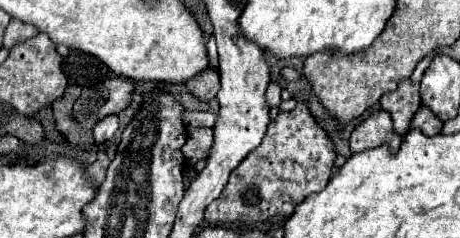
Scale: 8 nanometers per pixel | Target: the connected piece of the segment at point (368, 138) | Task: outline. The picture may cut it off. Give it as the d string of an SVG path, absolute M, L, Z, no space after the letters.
M377 110L353 130L351 152L357 154L357 152L377 148L377 146L385 144L395 154L399 150L401 142L403 142L403 138L393 132L393 124L391 124L389 114L385 114L383 110Z

